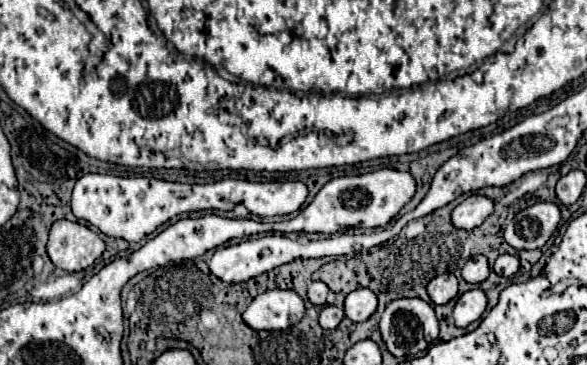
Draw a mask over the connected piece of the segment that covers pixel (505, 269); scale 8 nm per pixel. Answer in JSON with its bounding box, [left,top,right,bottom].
[495,254,519,276]

